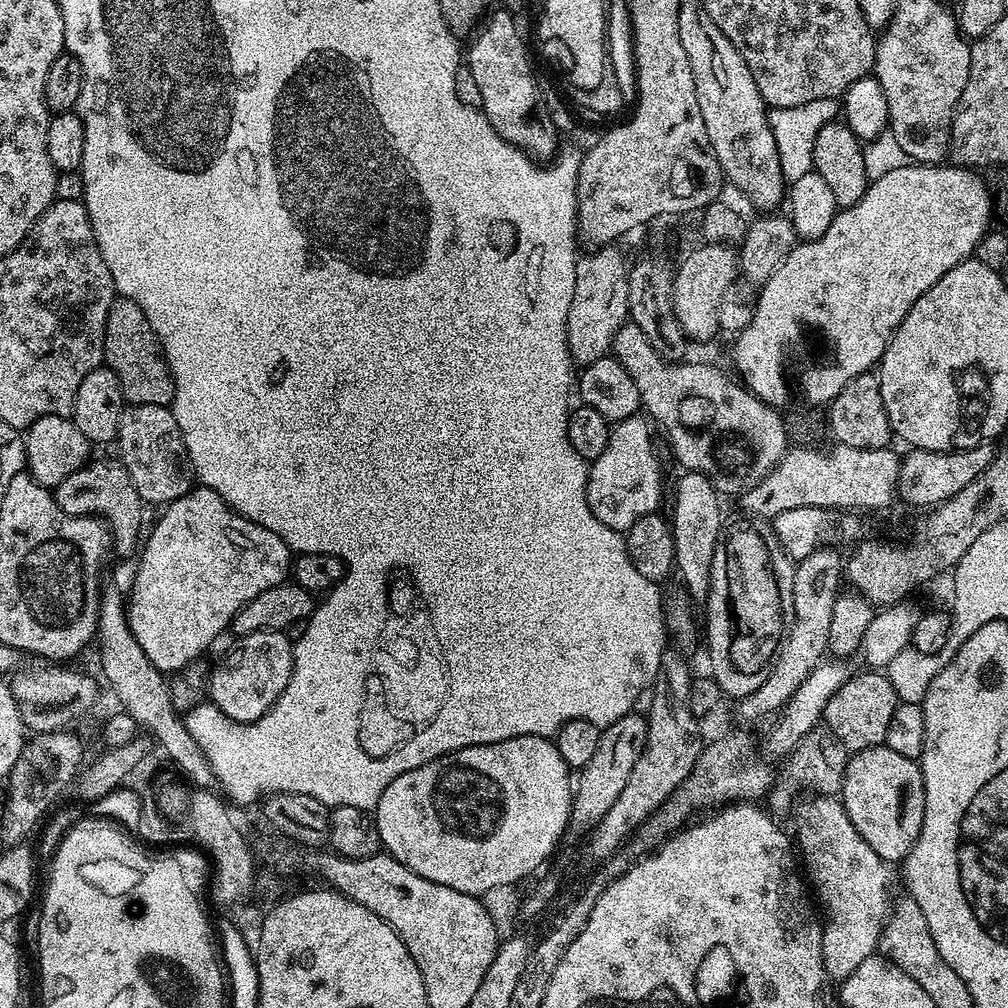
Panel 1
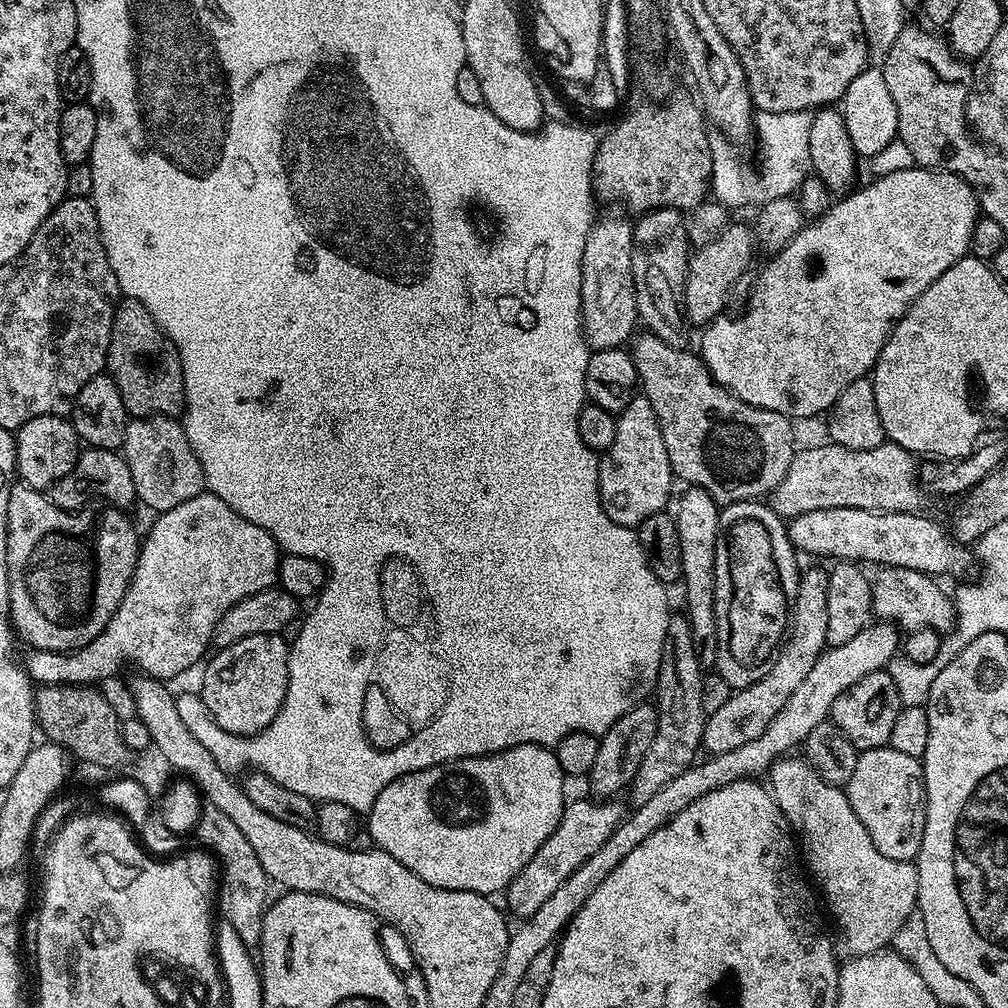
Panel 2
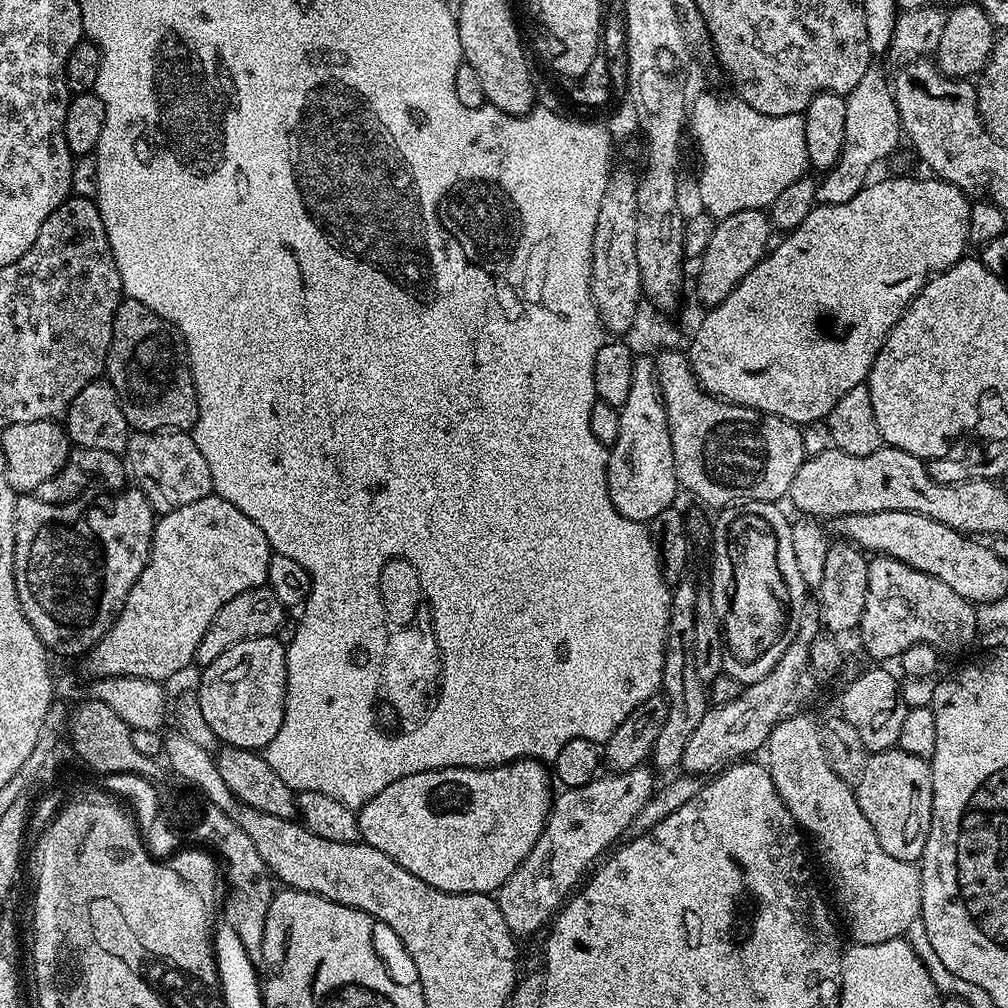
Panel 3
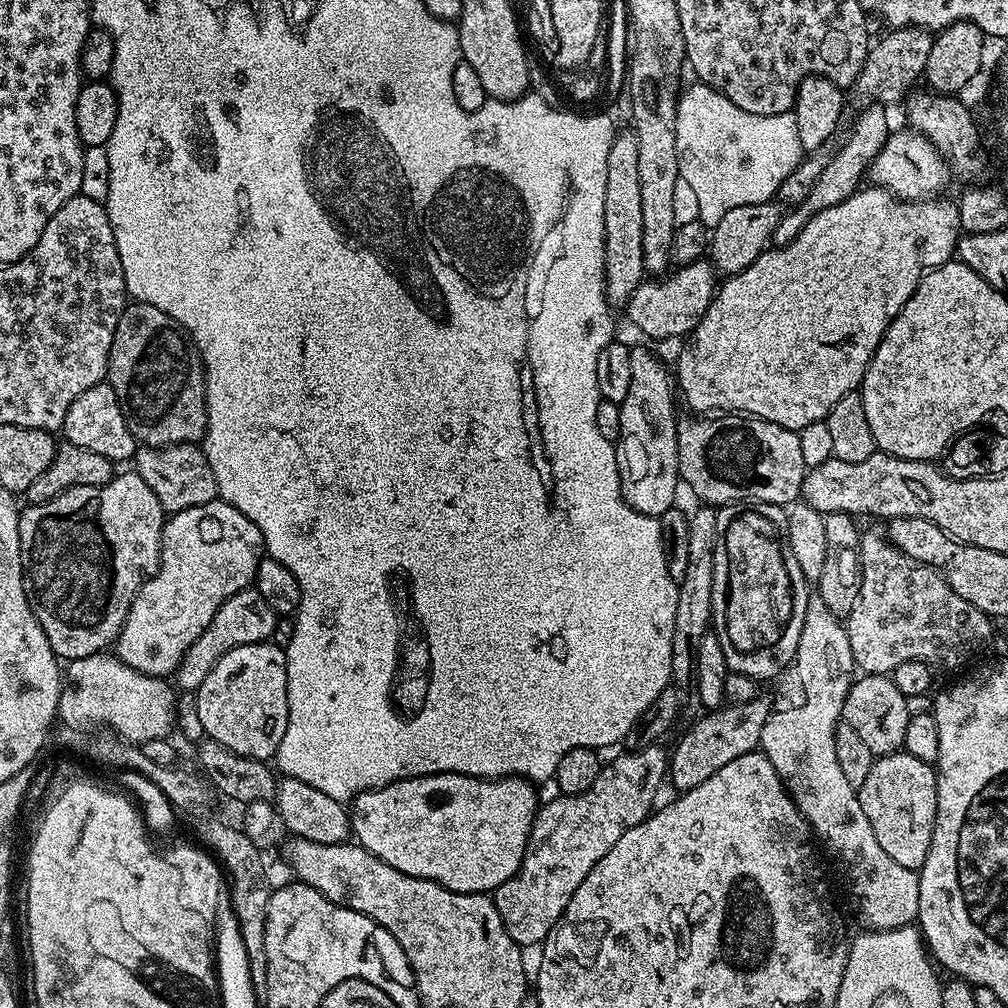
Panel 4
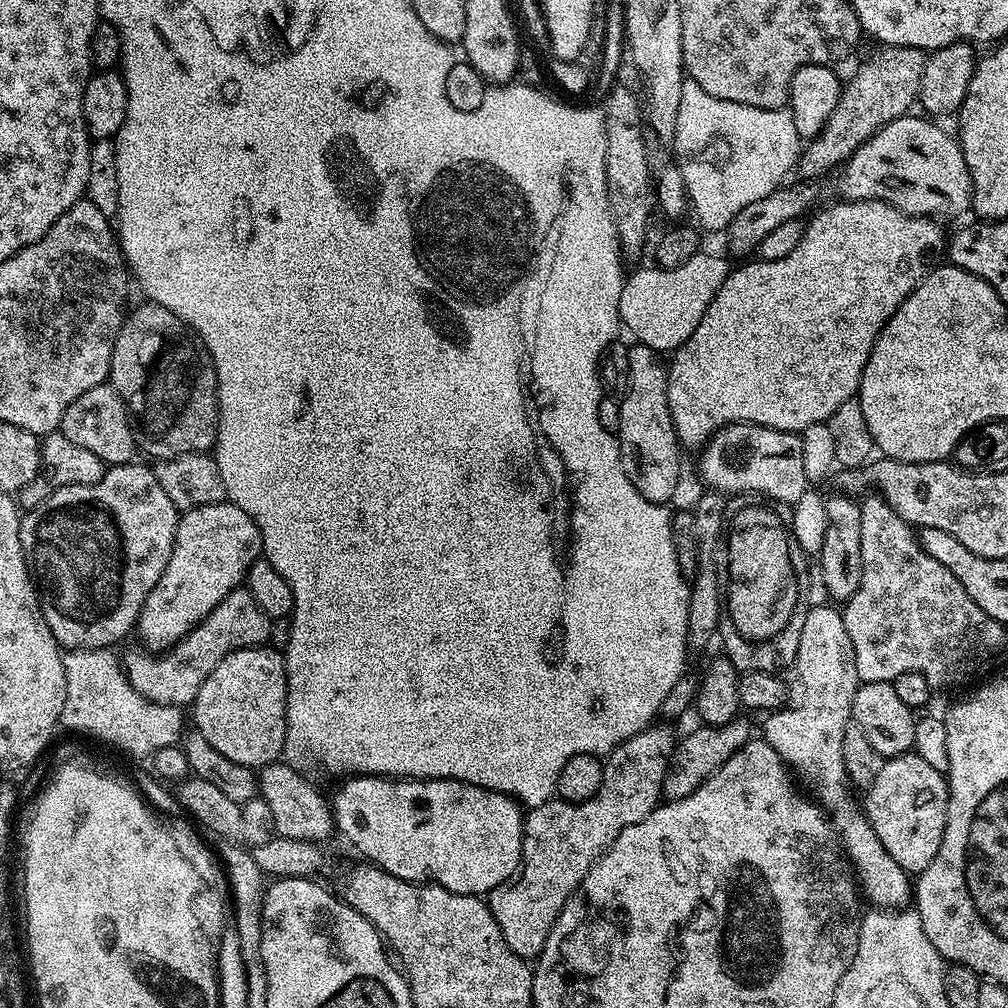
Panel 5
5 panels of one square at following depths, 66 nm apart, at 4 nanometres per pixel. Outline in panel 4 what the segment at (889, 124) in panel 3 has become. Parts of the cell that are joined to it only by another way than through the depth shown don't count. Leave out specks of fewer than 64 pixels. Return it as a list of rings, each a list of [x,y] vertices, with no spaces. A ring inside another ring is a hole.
[[[872,104],[855,120],[848,141],[843,144],[836,156],[831,155],[829,157],[826,168],[822,170],[818,182],[810,190],[805,201],[791,210],[785,211],[781,215],[780,224],[774,226],[772,244],[775,247],[784,248],[790,242],[794,242],[794,238],[798,238],[798,234],[802,234],[802,226],[806,226],[806,222],[810,222],[810,218],[821,213],[822,210],[836,206],[859,191],[863,183],[861,181],[862,174],[867,173],[872,160],[881,152],[882,146],[885,145],[890,135],[890,127],[888,128],[888,118],[885,112],[887,111],[883,107]]]

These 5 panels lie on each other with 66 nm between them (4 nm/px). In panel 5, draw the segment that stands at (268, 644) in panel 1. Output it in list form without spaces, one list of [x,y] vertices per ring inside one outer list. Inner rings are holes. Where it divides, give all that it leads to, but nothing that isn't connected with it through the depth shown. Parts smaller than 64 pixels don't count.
[[[271,646],[243,648],[230,653],[226,658],[222,658],[222,662],[218,662],[218,666],[214,666],[210,678],[206,678],[206,682],[202,682],[196,699],[190,705],[190,711],[192,711],[193,718],[196,719],[195,731],[200,732],[202,738],[206,738],[206,742],[210,742],[210,746],[214,746],[214,750],[218,750],[218,754],[222,754],[222,758],[230,758],[230,762],[241,764],[253,770],[265,768],[267,764],[277,763],[281,759],[284,750],[284,736],[288,732],[288,670],[285,657]]]

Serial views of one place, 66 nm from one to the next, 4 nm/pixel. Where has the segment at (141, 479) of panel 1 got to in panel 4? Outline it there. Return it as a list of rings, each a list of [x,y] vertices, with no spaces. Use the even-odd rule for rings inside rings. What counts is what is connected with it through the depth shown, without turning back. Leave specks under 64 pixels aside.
[[[169,444],[166,448],[141,447],[134,457],[134,470],[158,494],[165,513],[181,512],[190,506],[202,506],[217,499],[214,470],[206,462],[203,447],[195,444]]]

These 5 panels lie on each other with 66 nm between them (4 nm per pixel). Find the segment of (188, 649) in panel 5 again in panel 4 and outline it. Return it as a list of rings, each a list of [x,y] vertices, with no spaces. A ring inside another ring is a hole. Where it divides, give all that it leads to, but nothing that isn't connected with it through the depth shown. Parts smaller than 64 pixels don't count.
[[[255,586],[242,589],[226,602],[222,602],[222,606],[218,610],[218,614],[214,614],[210,626],[206,626],[206,630],[202,630],[202,634],[194,642],[194,646],[190,646],[190,650],[186,650],[179,668],[174,673],[174,680],[177,680],[181,684],[179,687],[184,690],[199,688],[200,683],[206,678],[206,674],[210,674],[210,670],[214,670],[218,658],[222,658],[230,650],[234,650],[238,646],[250,646],[271,641],[277,619],[275,610],[260,597]]]

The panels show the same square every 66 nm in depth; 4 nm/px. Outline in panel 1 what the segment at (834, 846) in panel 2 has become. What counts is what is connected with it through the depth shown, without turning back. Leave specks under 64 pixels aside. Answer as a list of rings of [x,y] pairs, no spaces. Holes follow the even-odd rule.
[[[813,795],[795,807],[796,846],[802,866],[811,886],[815,901],[823,914],[822,956],[823,965],[831,981],[842,982],[866,960],[875,955],[881,932],[891,914],[891,865],[878,857],[866,840],[854,829],[843,803],[837,797]]]

